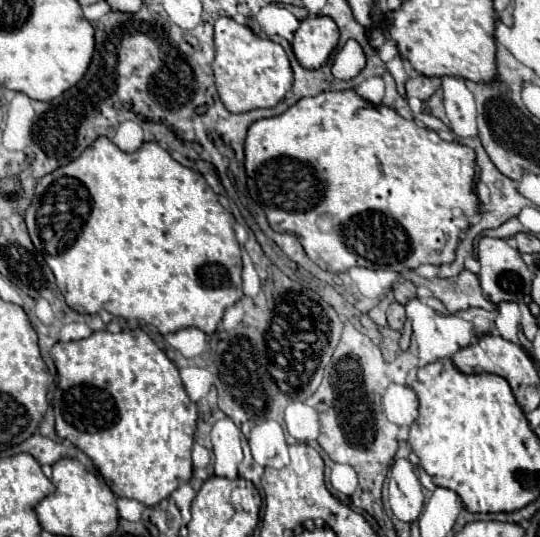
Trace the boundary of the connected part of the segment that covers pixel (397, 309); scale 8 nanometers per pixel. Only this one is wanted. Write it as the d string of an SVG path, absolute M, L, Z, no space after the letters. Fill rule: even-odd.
M391 303L387 309L387 321L389 321L391 329L401 331L403 323L405 323L405 307L399 303Z

